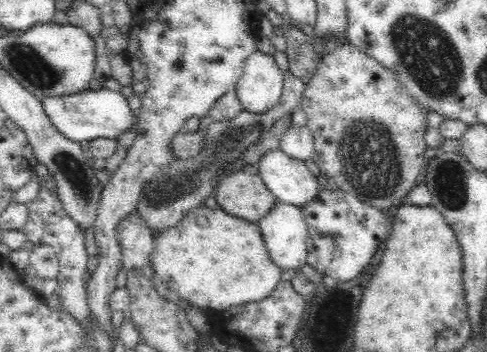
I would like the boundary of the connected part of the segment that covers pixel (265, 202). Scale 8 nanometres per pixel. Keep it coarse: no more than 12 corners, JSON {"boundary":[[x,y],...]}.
{"boundary":[[257,164],[226,174],[225,213],[255,224],[278,203]]}

